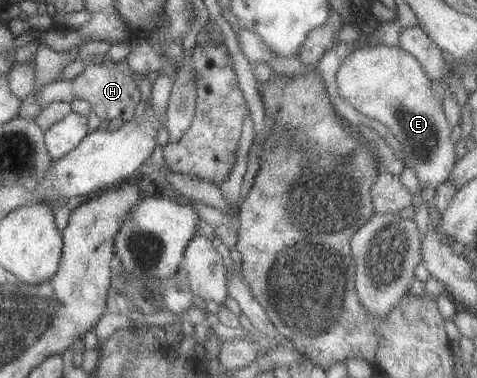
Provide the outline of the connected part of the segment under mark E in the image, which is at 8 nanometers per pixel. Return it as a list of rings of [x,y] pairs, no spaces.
[[[377,45],[353,51],[345,57],[335,73],[337,93],[342,101],[369,120],[383,124],[393,137],[399,139],[403,148],[399,151],[398,159],[405,167],[411,167],[415,172],[418,184],[437,187],[448,179],[449,171],[455,163],[455,145],[451,142],[451,128],[442,111],[440,101],[432,90],[432,81],[425,75],[421,64],[412,55],[397,46],[385,47]]]

